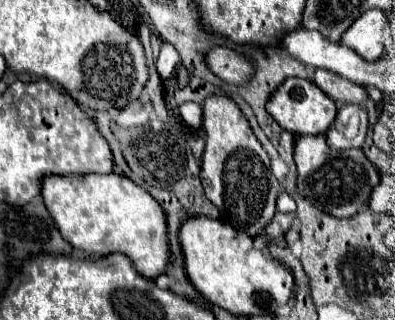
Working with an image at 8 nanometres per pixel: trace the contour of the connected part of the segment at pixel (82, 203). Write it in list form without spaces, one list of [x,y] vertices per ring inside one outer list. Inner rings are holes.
[[[45,175],[41,179],[41,199],[55,219],[59,233],[89,255],[123,253],[133,261],[135,271],[145,279],[155,279],[167,269],[167,225],[159,203],[125,175]]]

